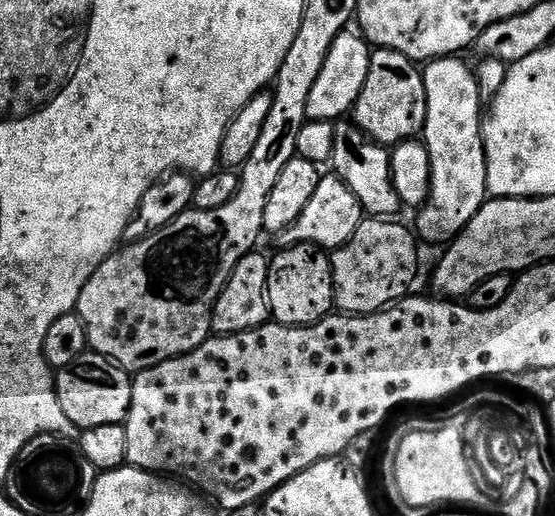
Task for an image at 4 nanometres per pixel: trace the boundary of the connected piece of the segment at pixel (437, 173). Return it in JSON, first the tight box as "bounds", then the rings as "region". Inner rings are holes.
{"bounds":[413,56,489,247],"region":[[[458,56],[438,57],[436,61],[426,62],[421,69],[423,82],[425,83],[425,99],[427,100],[427,114],[425,115],[425,127],[421,134],[421,140],[429,151],[431,183],[427,191],[427,203],[418,210],[417,216],[419,216],[419,218],[416,219],[415,225],[413,224],[413,229],[420,242],[428,241],[429,244],[440,245],[440,247],[446,246],[448,243],[454,241],[462,229],[467,226],[469,219],[473,219],[473,215],[477,215],[479,208],[489,199],[487,191],[487,160],[485,159],[485,147],[483,146],[483,121],[481,120],[481,113],[479,117],[479,108],[481,108],[479,88],[477,87],[477,79],[475,78],[472,66],[469,67],[465,62],[459,60],[463,59],[460,59]]]}

